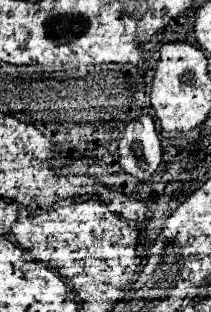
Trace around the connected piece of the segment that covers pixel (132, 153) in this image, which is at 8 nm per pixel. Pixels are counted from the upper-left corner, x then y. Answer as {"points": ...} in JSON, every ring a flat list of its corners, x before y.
{"points":[[149,115,129,121,119,139,119,165,137,181,147,181,161,163,161,141]]}

